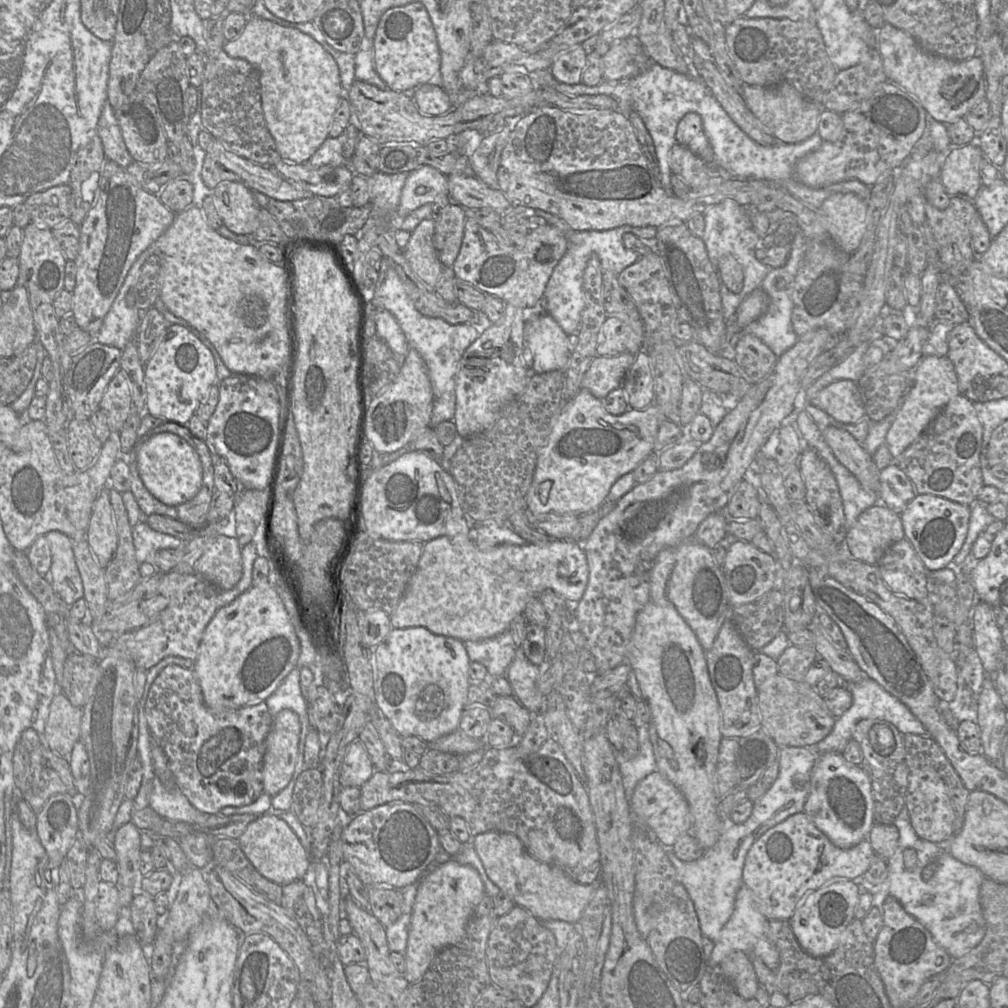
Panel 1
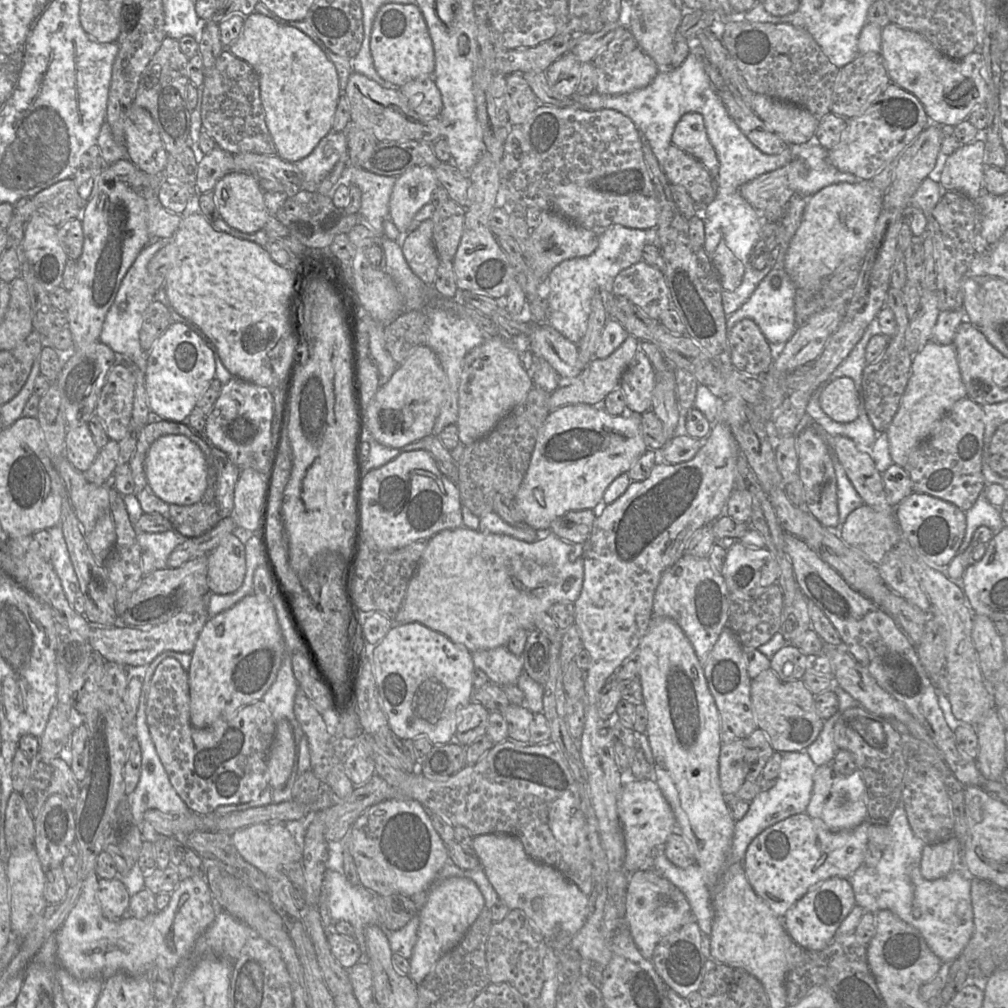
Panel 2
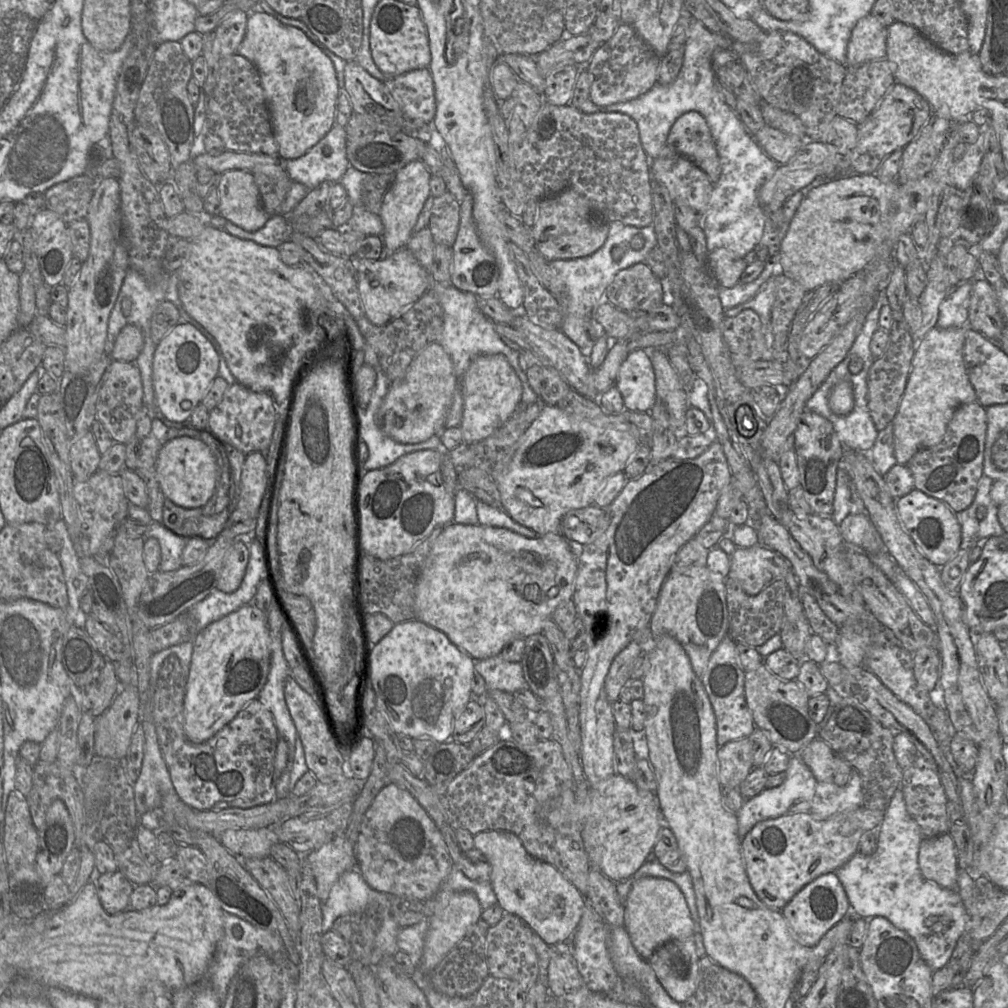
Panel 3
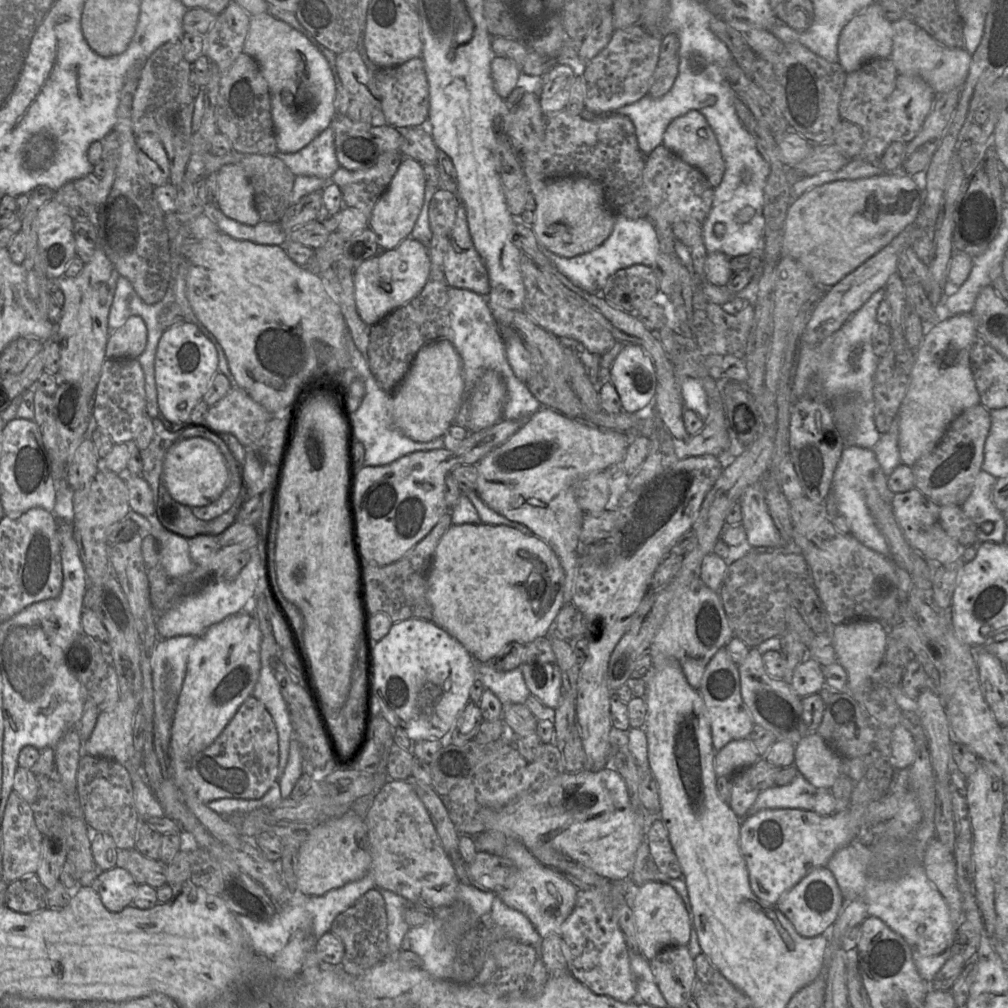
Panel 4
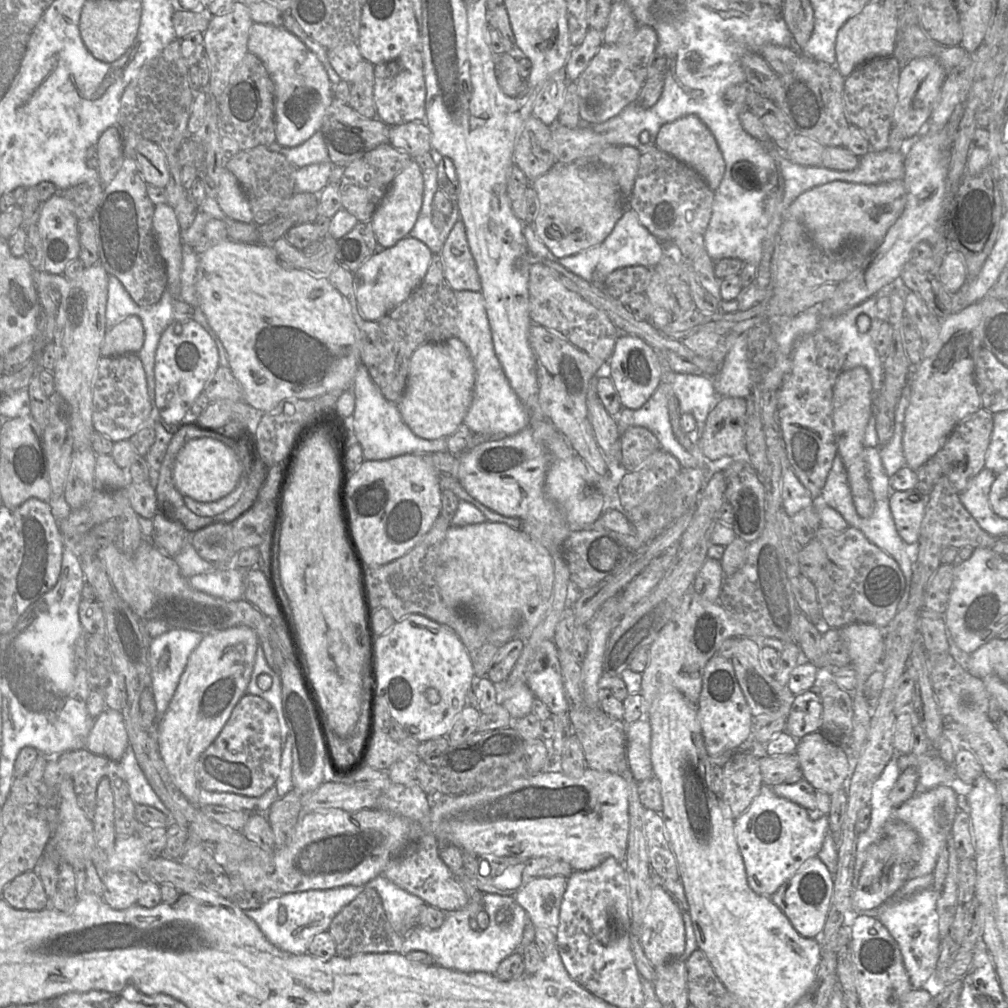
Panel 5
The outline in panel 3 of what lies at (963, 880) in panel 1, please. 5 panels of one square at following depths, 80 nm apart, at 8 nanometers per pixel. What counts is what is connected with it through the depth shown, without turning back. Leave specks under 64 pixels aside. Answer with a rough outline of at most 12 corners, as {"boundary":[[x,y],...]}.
{"boundary":[[902,784],[877,849],[835,874],[853,916],[882,916],[947,965],[967,914],[926,879]]}

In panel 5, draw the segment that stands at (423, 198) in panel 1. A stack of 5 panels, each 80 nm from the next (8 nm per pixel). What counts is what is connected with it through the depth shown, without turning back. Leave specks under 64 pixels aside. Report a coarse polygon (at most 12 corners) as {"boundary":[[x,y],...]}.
{"boundary":[[412,158],[372,215],[380,246],[409,236],[423,171]]}

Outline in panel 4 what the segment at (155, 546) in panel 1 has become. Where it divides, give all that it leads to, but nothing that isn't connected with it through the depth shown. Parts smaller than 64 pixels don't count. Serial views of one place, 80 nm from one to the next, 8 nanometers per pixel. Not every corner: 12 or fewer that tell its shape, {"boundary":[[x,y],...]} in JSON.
{"boundary":[[155,515],[141,538],[159,542],[160,562],[169,578],[191,572],[189,539],[167,530]]}

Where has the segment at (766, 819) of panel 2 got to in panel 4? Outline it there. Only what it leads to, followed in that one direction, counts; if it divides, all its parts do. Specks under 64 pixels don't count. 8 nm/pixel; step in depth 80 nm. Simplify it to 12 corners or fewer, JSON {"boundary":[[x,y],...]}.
{"boundary":[[801,774],[760,792],[763,809],[812,811],[817,789]]}

